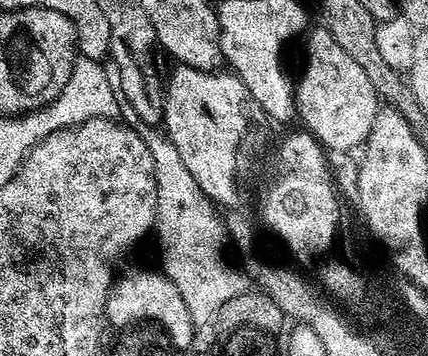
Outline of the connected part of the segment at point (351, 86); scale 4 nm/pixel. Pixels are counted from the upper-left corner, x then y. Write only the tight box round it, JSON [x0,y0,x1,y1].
[295,28,379,151]

